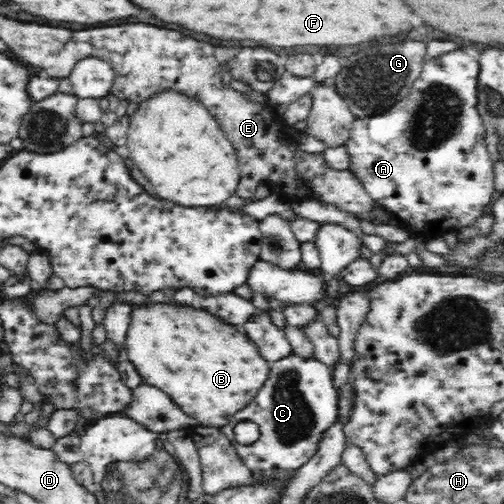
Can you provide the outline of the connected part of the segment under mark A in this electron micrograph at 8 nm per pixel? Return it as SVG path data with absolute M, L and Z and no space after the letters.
M454 50L454 52L442 54L442 56L438 56L437 58L428 59L421 67L421 72L413 82L409 93L400 100L400 102L393 104L382 114L358 118L353 122L350 137L345 143L346 149L348 149L348 155L350 155L351 159L349 171L356 175L356 178L360 179L368 195L380 205L380 207L384 207L386 212L391 212L393 216L397 217L399 224L401 224L411 236L419 236L419 238L428 238L430 240L443 237L449 231L455 232L458 230L458 226L468 226L468 224L472 224L474 220L478 220L478 218L484 214L484 210L493 202L492 193L495 191L494 181L492 180L493 163L485 146L485 127L477 109L478 97L476 96L476 86L478 72L478 66L476 66L474 58L470 58L470 56L464 54L462 50Z

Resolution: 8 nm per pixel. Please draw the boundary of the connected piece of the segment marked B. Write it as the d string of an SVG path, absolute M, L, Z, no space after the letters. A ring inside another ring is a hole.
M162 302L139 305L133 308L132 320L127 330L125 350L127 358L137 369L144 384L164 390L188 416L204 426L221 428L230 422L232 416L248 406L270 372L270 362L260 356L256 343L248 340L232 324L222 321L204 309L191 305L178 306L175 302Z

